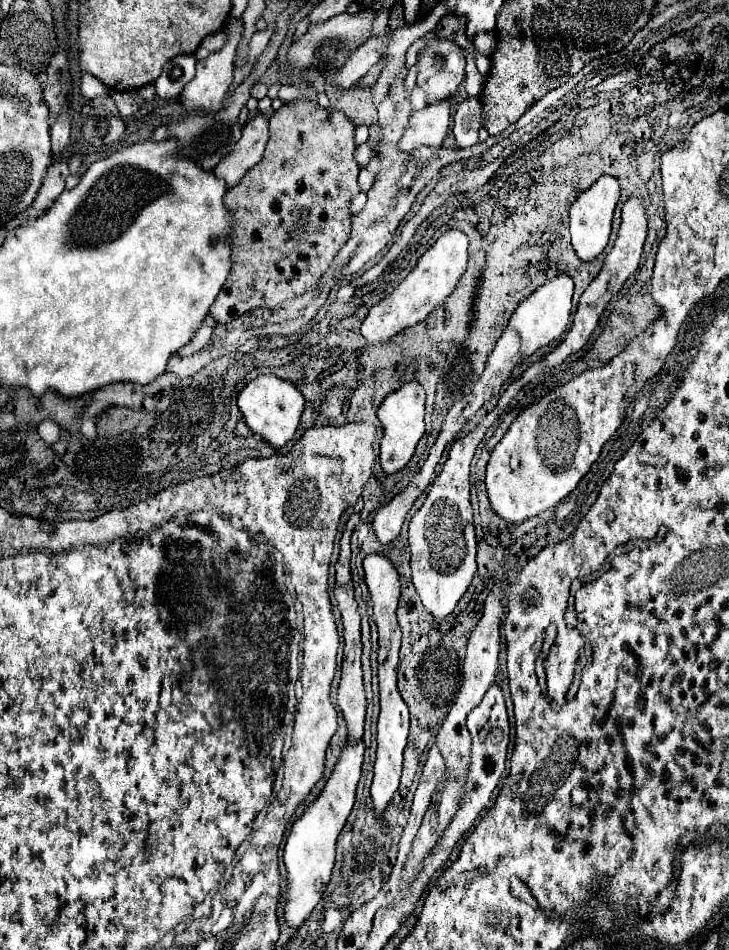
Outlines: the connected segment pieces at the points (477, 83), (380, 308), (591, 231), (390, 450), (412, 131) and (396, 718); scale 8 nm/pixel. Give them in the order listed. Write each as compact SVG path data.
M466 53L465 87L469 96L478 97L482 91L484 78L476 68L472 54Z
M458 229L446 231L444 237L440 237L434 243L434 247L430 247L428 253L420 257L420 265L408 273L408 283L400 283L394 289L394 295L390 295L392 299L384 299L380 301L380 305L374 305L368 311L368 317L364 319L360 329L362 337L368 343L388 341L400 331L424 321L438 305L444 303L444 299L448 299L448 295L452 295L456 283L466 271L466 259L468 259L468 237Z
M604 175L590 189L580 193L576 203L570 207L572 247L582 261L594 261L604 251L604 247L608 245L610 229L612 229L612 217L614 217L614 209L618 205L618 199L620 199L618 179Z
M404 383L398 391L390 393L378 409L378 419L384 429L380 441L380 465L386 475L394 475L408 465L418 441L424 437L424 389L420 383Z
M450 101L432 103L420 111L414 111L404 135L398 143L398 151L414 151L416 147L440 147L446 129L450 125Z
M380 677L380 715L378 715L378 749L376 749L376 763L374 763L374 781L372 781L372 803L374 803L374 815L380 819L392 801L394 793L398 791L400 773L402 773L402 751L406 747L408 737L408 707L404 699L398 693L394 679L382 679Z

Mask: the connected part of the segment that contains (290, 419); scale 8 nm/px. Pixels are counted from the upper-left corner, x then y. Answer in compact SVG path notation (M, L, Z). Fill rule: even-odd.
M260 375L240 391L238 407L244 415L246 425L274 449L280 449L294 437L300 425L300 417L304 411L304 397L292 383L282 381L276 375Z

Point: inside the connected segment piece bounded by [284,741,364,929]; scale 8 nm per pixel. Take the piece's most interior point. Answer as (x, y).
(309, 853)

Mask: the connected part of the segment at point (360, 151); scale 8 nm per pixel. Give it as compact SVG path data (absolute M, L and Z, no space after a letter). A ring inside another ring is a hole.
M364 143L364 145L356 147L356 163L358 163L358 167L360 167L360 169L368 167L368 163L372 161L372 157L374 157L374 155L376 155L376 153L368 147L368 143Z

